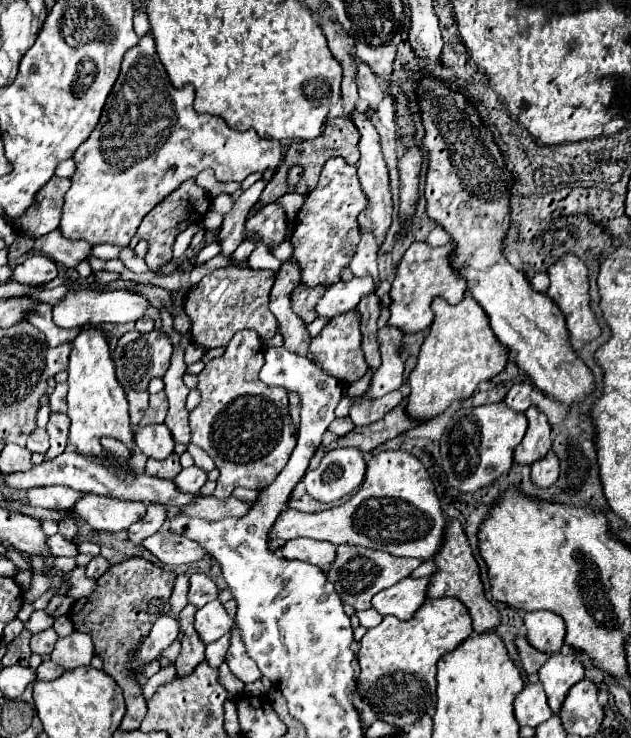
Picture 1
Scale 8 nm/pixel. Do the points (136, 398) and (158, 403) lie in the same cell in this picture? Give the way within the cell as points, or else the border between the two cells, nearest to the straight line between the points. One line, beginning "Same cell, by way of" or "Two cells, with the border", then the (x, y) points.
Two cells, with the border (140, 423), (142, 421), (142, 418), (144, 417), (144, 412), (148, 409), (149, 406), (149, 395)

